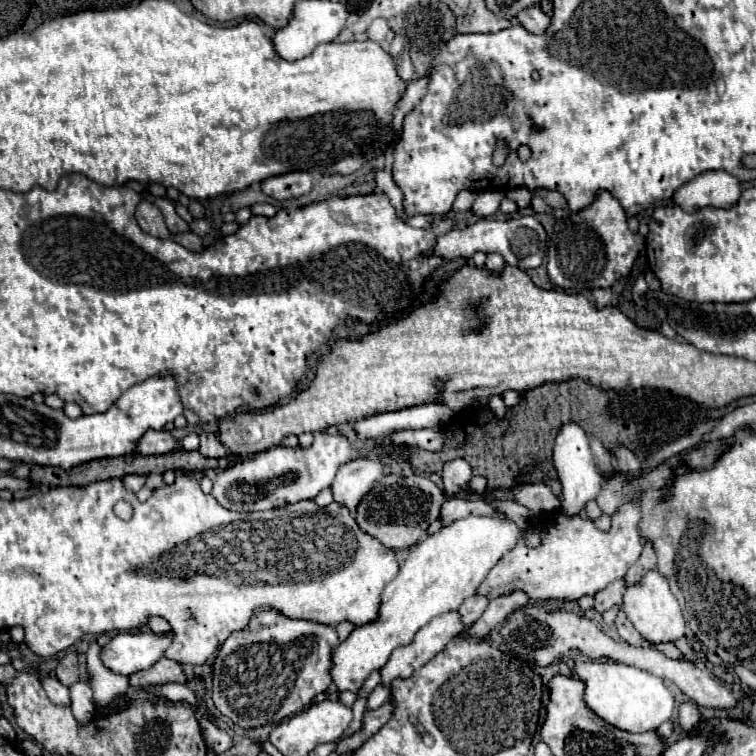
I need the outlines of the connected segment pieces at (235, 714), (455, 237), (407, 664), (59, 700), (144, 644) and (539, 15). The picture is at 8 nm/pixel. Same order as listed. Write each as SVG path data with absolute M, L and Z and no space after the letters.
M272 607L256 609L248 627L234 631L220 647L214 659L212 677L212 699L216 709L242 729L252 729L268 723L280 723L306 709L310 701L332 685L332 651L340 645L336 629L314 621L298 621L282 615Z
M522 215L514 219L480 219L478 223L466 227L466 229L454 229L446 235L442 235L434 245L434 255L440 255L444 259L458 259L458 257L472 257L476 251L484 253L500 253L504 261L512 267L520 269L534 269L542 263L546 255L546 231L542 223L532 215Z
M448 611L444 615L438 615L416 633L410 645L398 647L390 655L388 663L380 669L382 683L390 687L390 683L396 677L410 677L416 669L420 669L424 663L436 657L448 645L448 641L460 635L462 631L464 623L458 611Z
M52 677L42 679L42 685L44 685L48 697L52 699L52 703L56 703L56 705L70 705L70 687L58 683Z
M118 633L108 645L102 647L102 663L118 673L132 675L152 667L172 643L174 633Z
M532 5L532 7L526 7L524 11L520 11L516 15L518 23L524 25L528 31L532 33L542 33L548 25L550 25L550 17L542 13L542 9L538 5Z

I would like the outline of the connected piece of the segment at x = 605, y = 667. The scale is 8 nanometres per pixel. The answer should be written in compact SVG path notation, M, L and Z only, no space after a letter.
M582 661L576 665L578 679L584 681L584 703L616 729L630 733L646 733L658 729L670 719L674 697L664 681L648 671L612 661Z

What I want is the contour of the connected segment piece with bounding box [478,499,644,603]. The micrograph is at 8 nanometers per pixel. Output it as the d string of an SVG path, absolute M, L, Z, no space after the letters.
M640 499L622 503L618 511L610 515L610 519L610 529L600 531L590 519L580 519L578 515L566 517L564 513L558 513L556 523L548 521L544 525L546 533L542 545L530 549L520 539L520 543L510 553L506 553L488 573L486 581L478 587L478 593L494 599L498 595L522 589L534 603L546 599L576 601L582 595L596 595L608 583L626 575L628 567L640 557L644 545L642 533L638 529L638 523L642 519Z

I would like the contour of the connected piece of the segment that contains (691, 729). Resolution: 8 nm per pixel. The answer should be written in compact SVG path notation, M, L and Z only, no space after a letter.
M692 701L680 703L678 723L680 723L680 729L682 731L686 731L688 735L694 735L696 733L696 727L700 725L700 709Z

